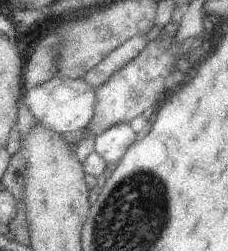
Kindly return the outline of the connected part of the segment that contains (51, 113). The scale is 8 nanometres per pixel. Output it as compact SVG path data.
M54 77L46 84L26 91L25 104L28 104L39 122L56 130L58 133L71 133L84 130L93 124L96 106L99 104L97 87L86 79Z

